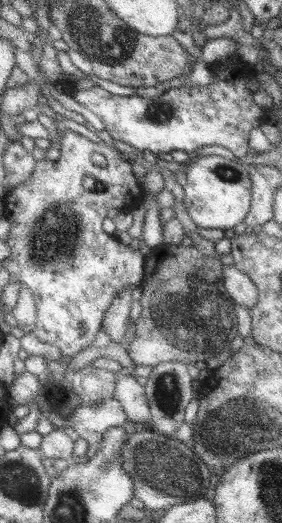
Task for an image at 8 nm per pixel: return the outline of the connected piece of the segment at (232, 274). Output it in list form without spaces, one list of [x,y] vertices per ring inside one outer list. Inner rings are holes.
[[[223,265],[223,282],[226,291],[236,305],[252,309],[257,302],[259,291],[251,279],[235,265]]]

